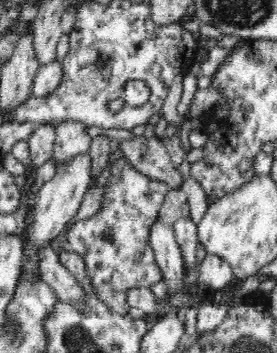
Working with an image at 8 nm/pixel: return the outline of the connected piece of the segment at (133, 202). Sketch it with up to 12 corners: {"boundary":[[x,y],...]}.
{"boundary":[[126,158],[105,208],[52,249],[76,252],[102,301],[162,278],[150,230],[170,188]]}

